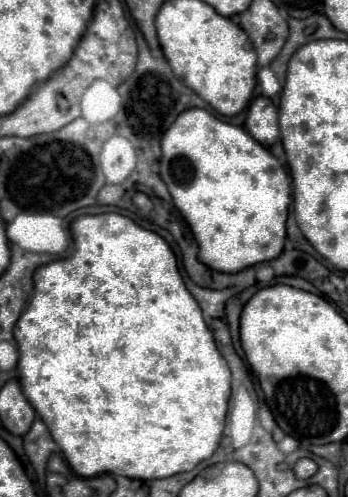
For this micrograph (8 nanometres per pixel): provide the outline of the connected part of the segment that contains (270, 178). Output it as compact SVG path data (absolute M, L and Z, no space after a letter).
M189 109L177 115L169 131L161 137L159 175L167 185L175 207L193 231L199 245L197 259L219 273L239 273L251 265L271 261L281 255L285 243L285 221L291 203L291 179L281 163L257 143L243 127L215 119L205 109Z

